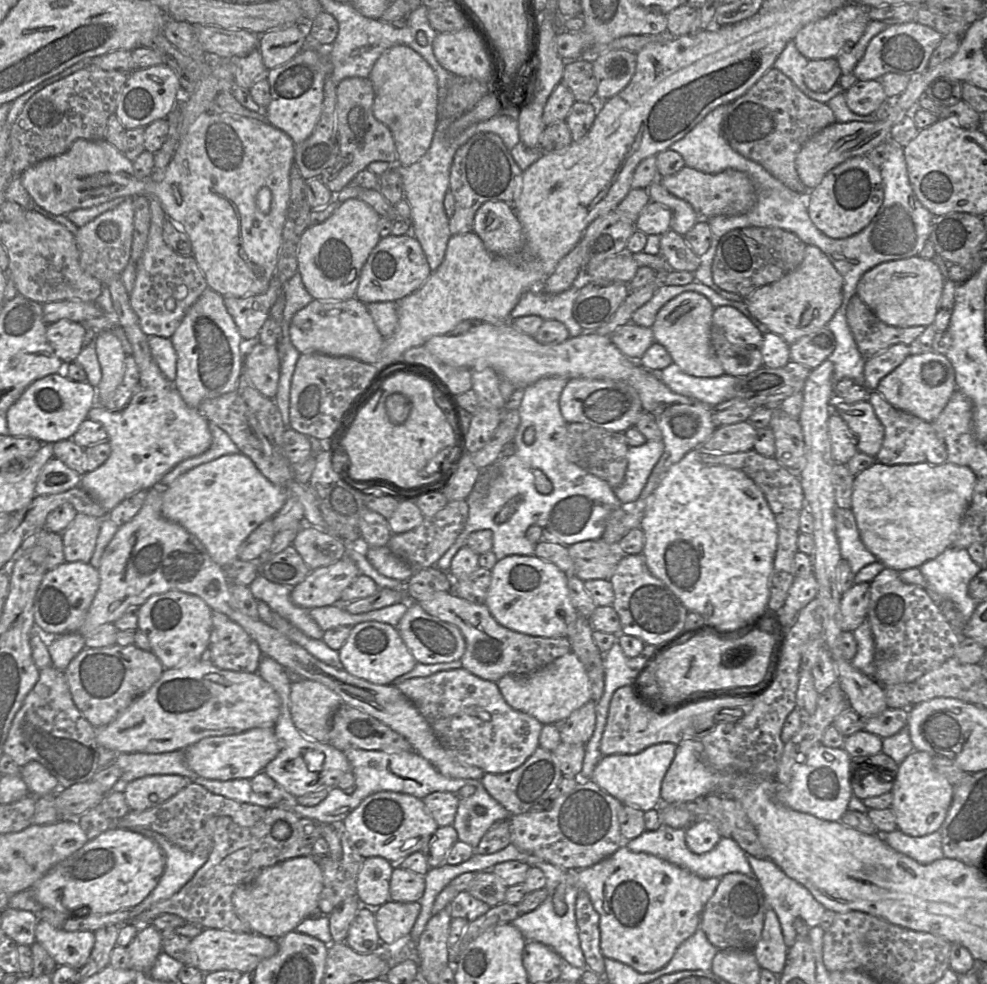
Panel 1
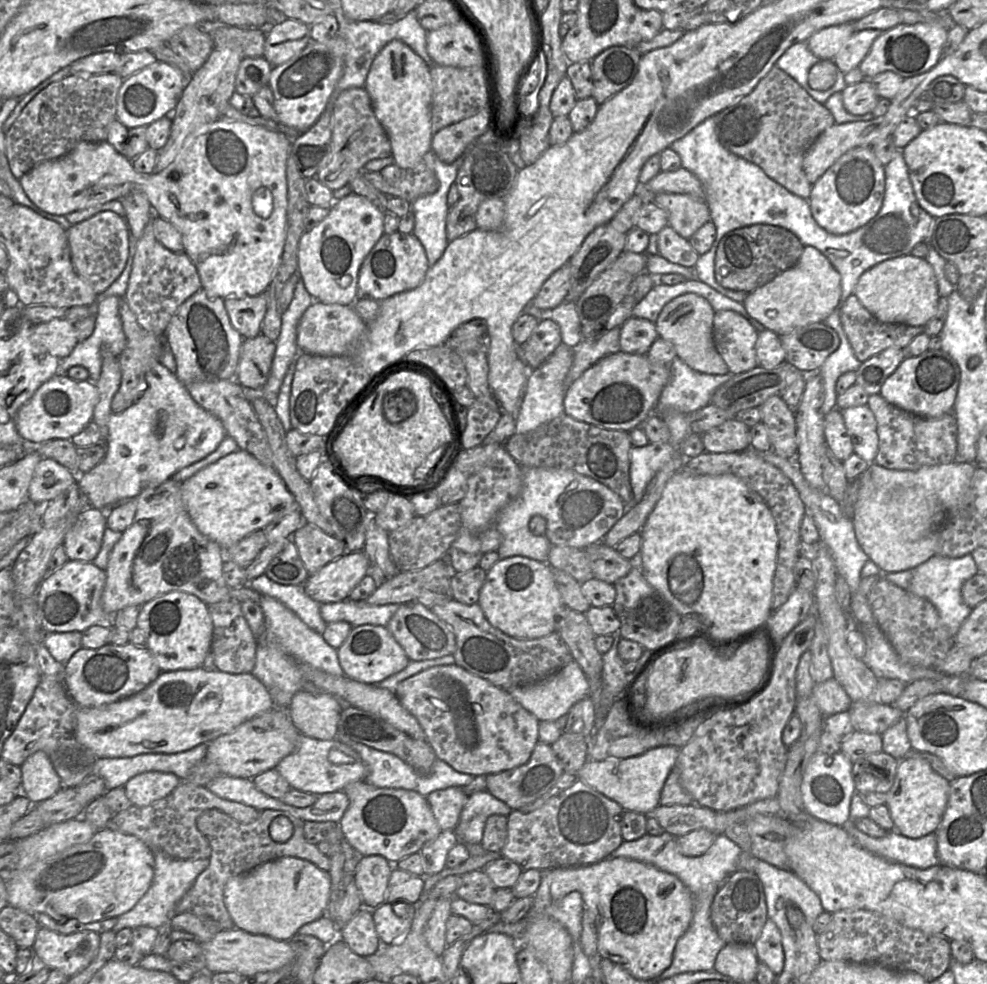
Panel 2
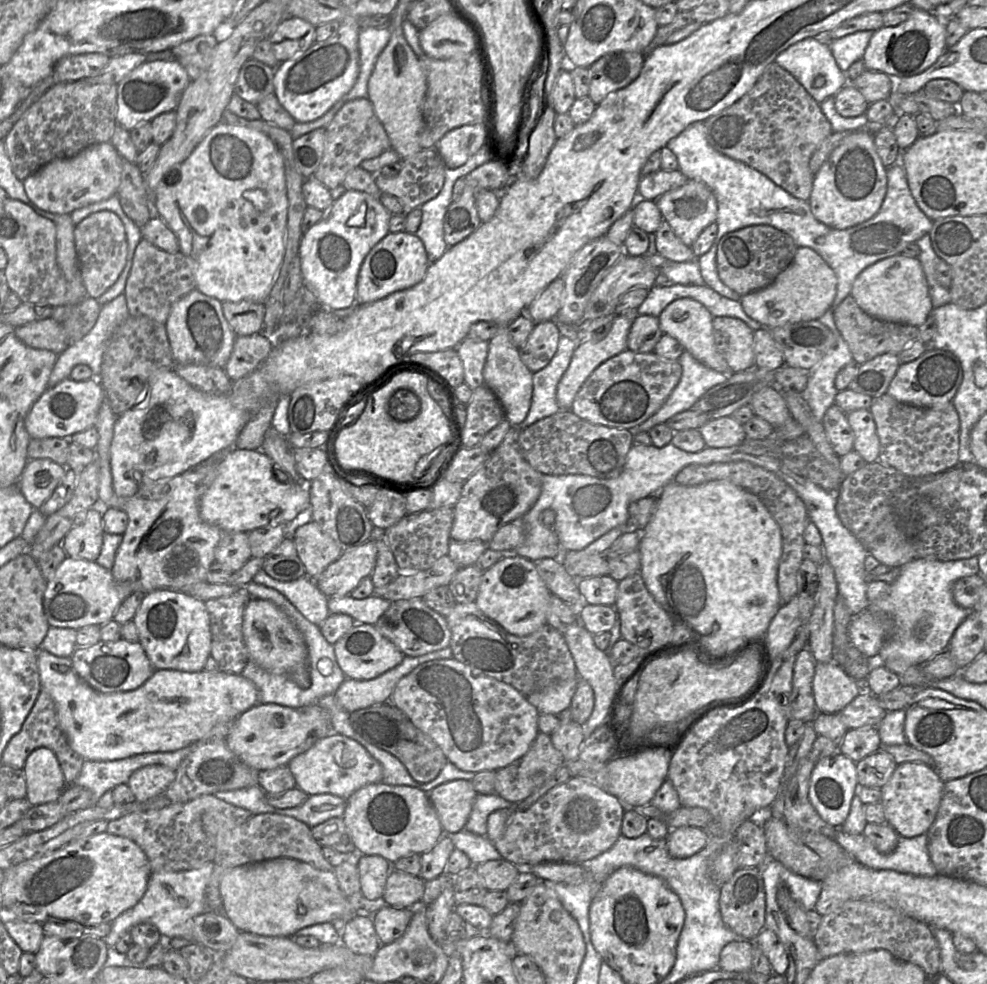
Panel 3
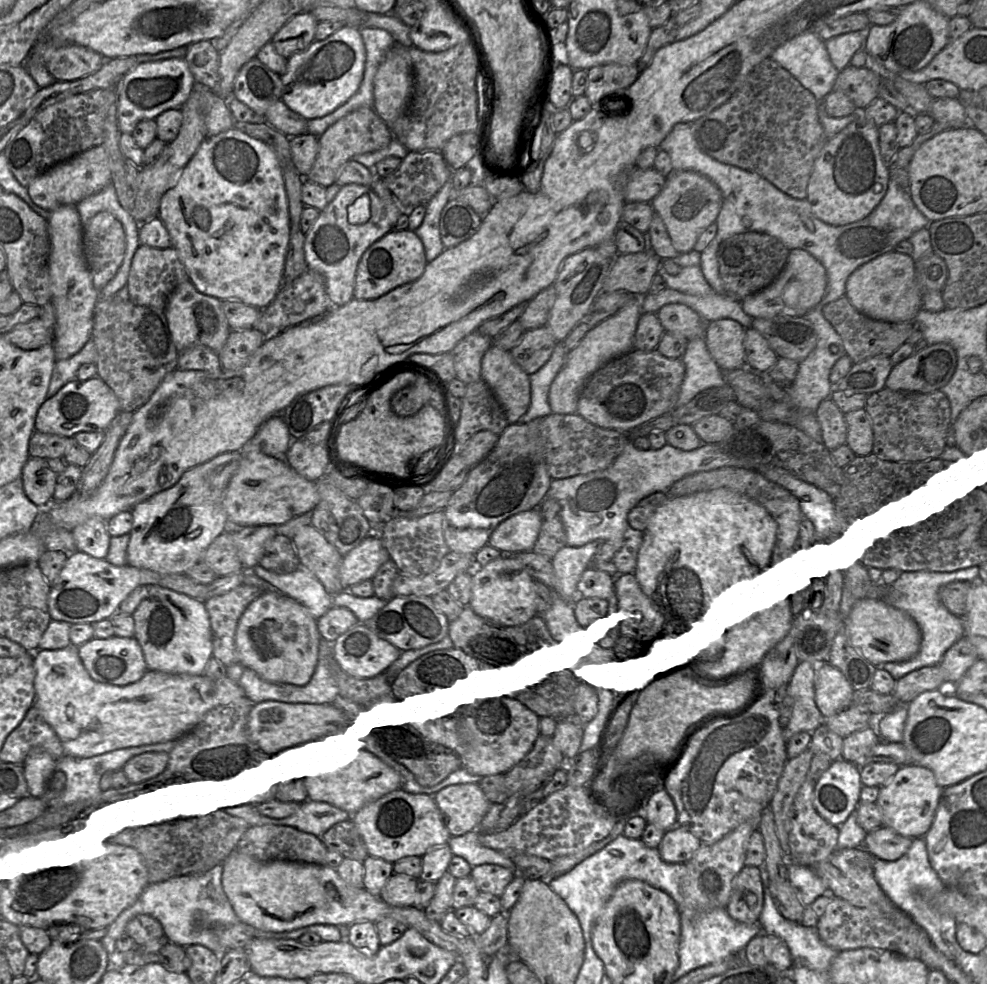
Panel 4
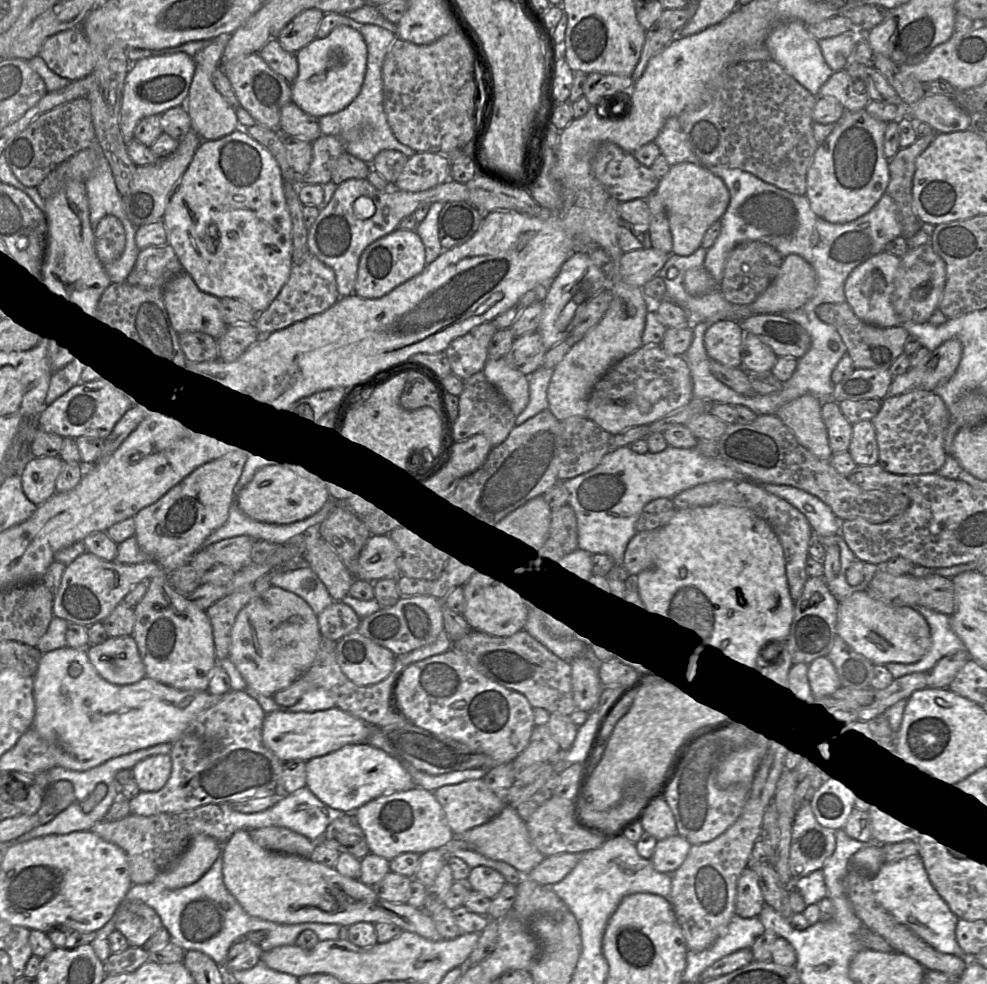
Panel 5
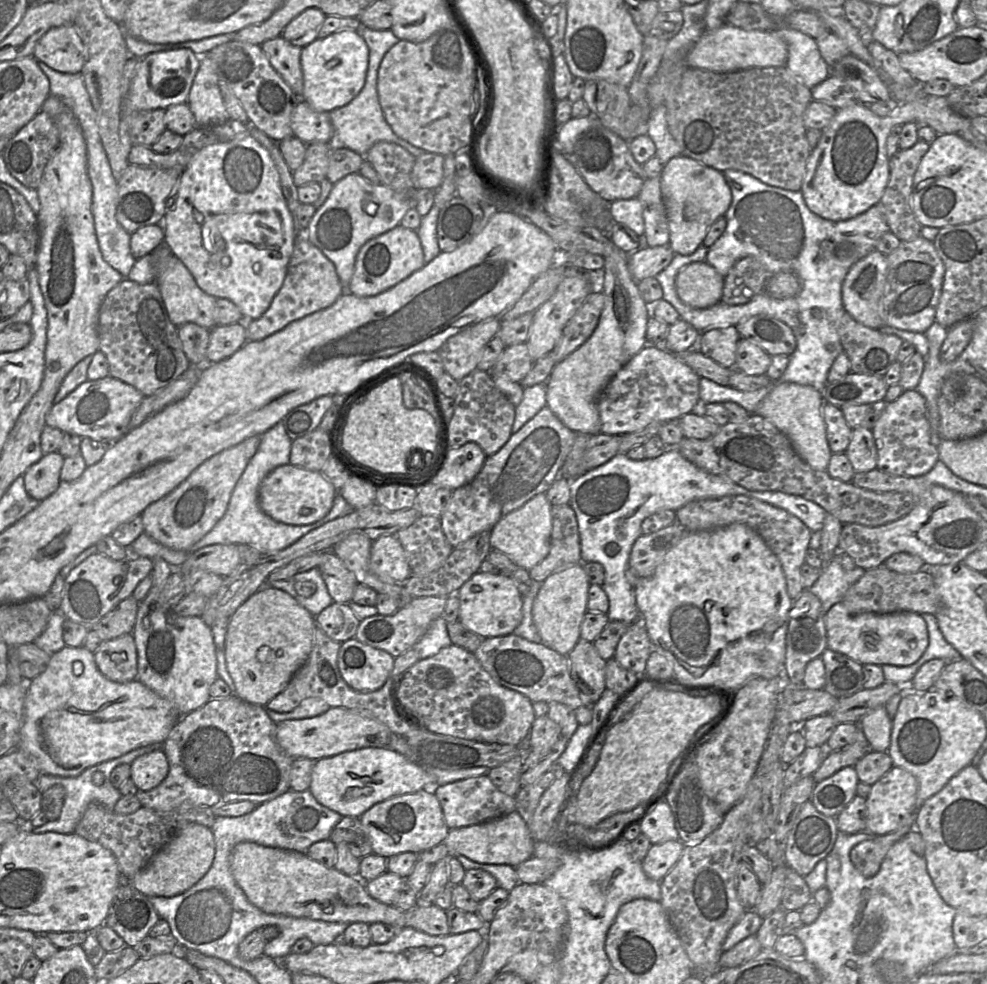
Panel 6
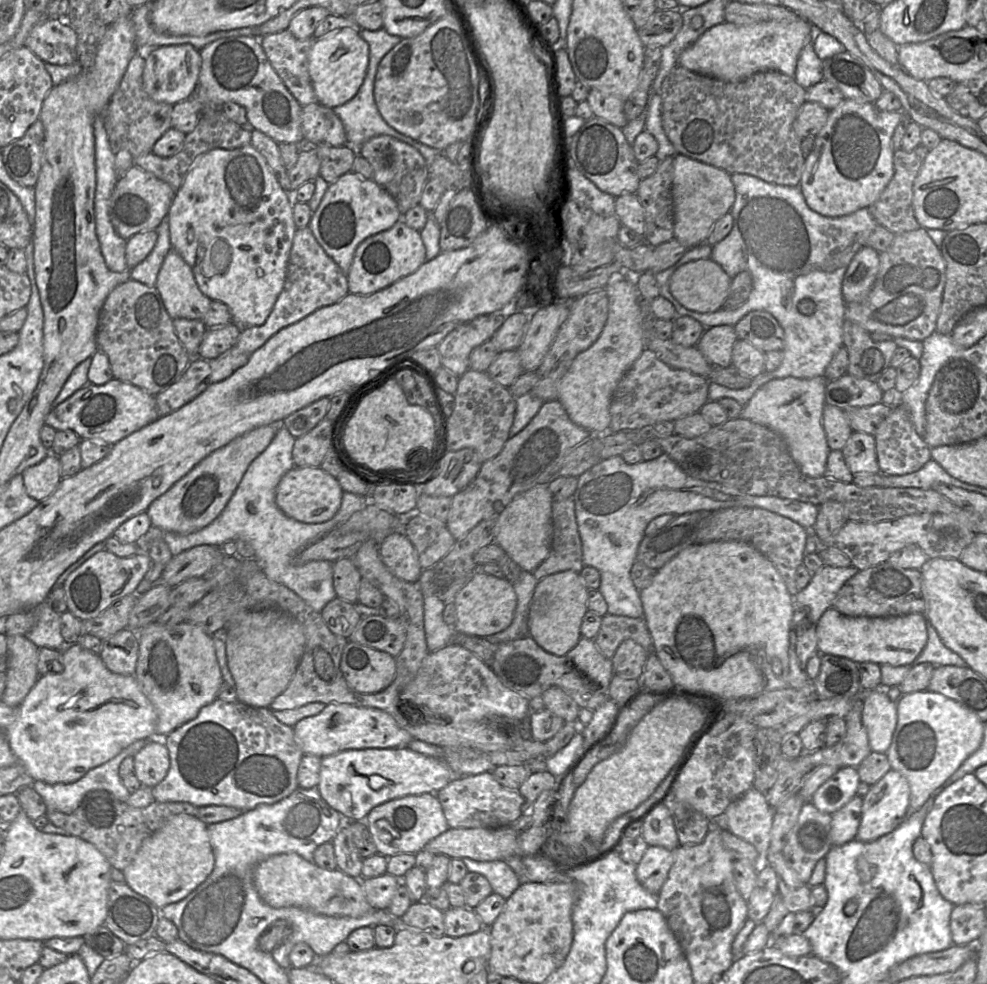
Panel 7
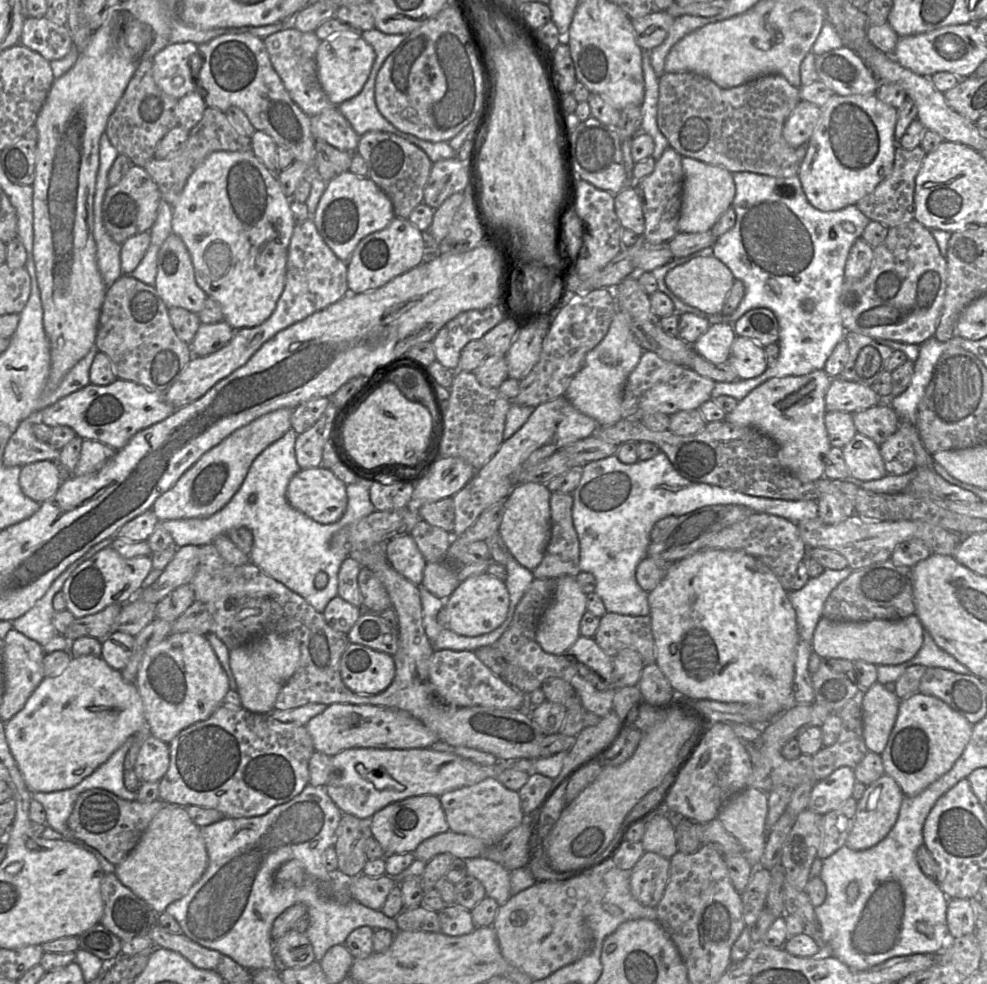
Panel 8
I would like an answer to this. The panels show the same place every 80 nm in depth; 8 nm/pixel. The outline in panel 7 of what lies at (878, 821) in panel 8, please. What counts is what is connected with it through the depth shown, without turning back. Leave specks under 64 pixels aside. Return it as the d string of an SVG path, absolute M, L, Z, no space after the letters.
M890 769L863 798L856 838L863 843L894 831L903 821L910 804L910 786L898 771Z

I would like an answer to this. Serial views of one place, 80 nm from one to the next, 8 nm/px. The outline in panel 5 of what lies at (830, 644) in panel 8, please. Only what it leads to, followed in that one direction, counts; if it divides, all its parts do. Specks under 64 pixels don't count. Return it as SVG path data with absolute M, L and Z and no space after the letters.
M866 591L852 594L839 605L837 635L873 665L913 664L931 646L930 628L925 618L908 606L895 606L871 597Z

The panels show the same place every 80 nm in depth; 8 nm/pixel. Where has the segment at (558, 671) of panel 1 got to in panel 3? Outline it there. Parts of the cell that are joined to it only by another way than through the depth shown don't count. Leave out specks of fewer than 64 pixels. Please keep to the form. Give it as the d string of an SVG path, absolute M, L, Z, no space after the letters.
M579 679L553 683L526 698L540 714L557 715L570 708Z

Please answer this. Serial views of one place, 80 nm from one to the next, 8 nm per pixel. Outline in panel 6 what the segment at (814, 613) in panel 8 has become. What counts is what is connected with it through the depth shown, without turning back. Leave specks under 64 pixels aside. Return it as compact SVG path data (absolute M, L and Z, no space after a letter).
M839 551L821 570L819 579L809 590L820 599L824 613L827 613L835 604L842 602L849 587L866 572L859 567L853 570L844 570Z

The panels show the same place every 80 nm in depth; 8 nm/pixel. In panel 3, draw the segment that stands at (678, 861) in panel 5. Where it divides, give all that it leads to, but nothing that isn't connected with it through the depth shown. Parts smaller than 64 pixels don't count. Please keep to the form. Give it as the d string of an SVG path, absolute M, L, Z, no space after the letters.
M696 827L671 829L666 837L667 850L673 858L688 858L703 850L709 838L705 830Z

